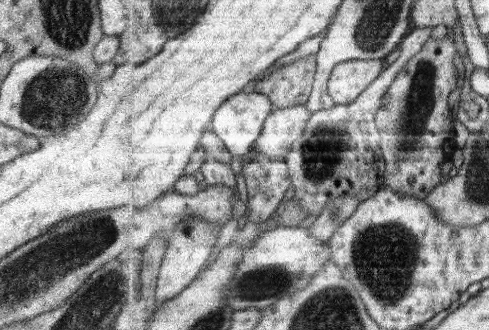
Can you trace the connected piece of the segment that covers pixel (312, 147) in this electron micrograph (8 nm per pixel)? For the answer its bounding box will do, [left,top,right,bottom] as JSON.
[288,26,434,216]

